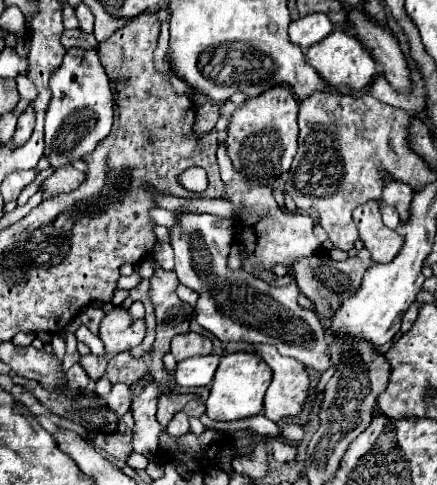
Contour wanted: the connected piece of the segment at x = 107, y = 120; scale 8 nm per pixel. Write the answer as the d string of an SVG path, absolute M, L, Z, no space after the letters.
M72 48L66 52L62 66L52 74L52 102L46 112L46 150L44 156L58 170L72 160L90 154L100 140L112 130L112 90L106 70L96 50Z

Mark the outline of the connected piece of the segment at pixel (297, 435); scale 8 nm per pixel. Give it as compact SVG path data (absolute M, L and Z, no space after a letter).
M288 424L283 429L282 435L285 438L296 441L299 444L304 436L304 430L303 427L298 424Z

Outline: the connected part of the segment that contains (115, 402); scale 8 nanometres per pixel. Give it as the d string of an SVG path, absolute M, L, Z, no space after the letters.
M116 384L112 388L112 392L106 396L106 402L108 402L108 408L112 412L116 412L118 416L126 414L130 410L130 390L126 388L126 384Z

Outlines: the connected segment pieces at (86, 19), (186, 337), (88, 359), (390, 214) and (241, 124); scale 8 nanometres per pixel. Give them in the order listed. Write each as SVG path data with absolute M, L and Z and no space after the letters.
M80 4L80 6L76 8L76 16L78 16L78 20L80 20L80 30L92 34L92 32L94 32L94 14L90 12L90 8L88 8L86 4Z
M186 332L186 334L178 334L172 338L170 352L174 354L178 362L182 362L196 354L212 354L212 342L202 334Z
M86 354L86 356L80 358L80 364L86 370L86 374L90 376L90 380L100 380L106 374L108 360L100 358L100 356L94 356L94 354Z
M382 206L380 208L382 210L382 220L384 220L384 224L388 226L388 228L398 228L398 224L400 224L400 216L398 216L398 212L396 212L396 208L394 206Z
M274 86L256 98L248 98L230 118L226 152L236 172L252 184L270 186L280 174L290 170L298 138L298 100L288 86Z

